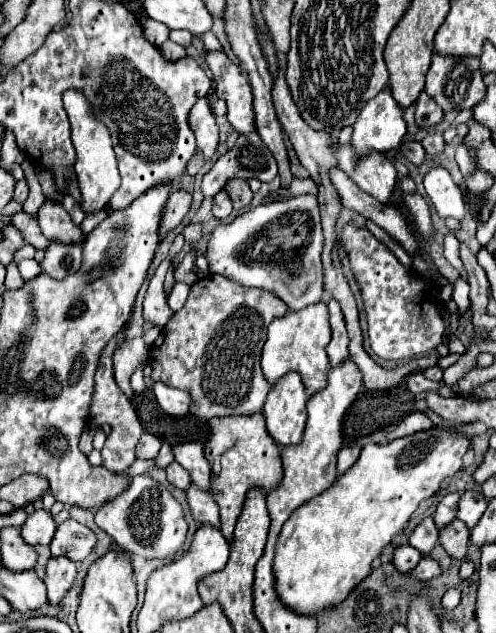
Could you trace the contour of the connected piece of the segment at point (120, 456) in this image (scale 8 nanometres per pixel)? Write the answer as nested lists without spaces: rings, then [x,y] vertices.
[[[121,330],[121,334],[117,334],[117,338],[113,338],[113,342],[109,342],[109,346],[105,348],[105,354],[101,354],[101,362],[95,374],[95,392],[93,392],[93,402],[89,406],[89,414],[94,424],[109,424],[111,426],[111,434],[105,440],[105,448],[103,448],[103,466],[111,472],[121,472],[125,468],[129,468],[137,456],[135,456],[135,446],[139,442],[139,436],[143,434],[143,426],[129,402],[129,398],[119,390],[115,378],[113,378],[113,352],[117,348],[117,344],[125,338],[125,330]]]

